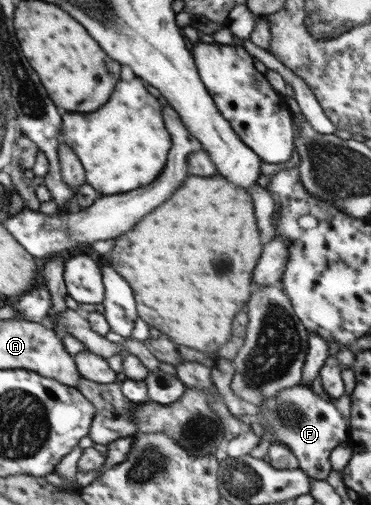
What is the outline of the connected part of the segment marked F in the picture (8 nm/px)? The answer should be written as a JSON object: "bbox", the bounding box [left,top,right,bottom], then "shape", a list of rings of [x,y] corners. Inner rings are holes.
{"bbox":[251,384,347,480],"shape":[[[295,384],[293,387],[279,390],[273,397],[264,397],[257,405],[261,414],[251,417],[253,421],[263,421],[267,427],[275,431],[275,439],[286,445],[296,457],[298,469],[308,477],[324,480],[329,467],[329,453],[334,447],[347,443],[347,421],[341,419],[341,415],[335,411],[335,407],[329,403],[327,397],[311,397],[309,385]]]}

